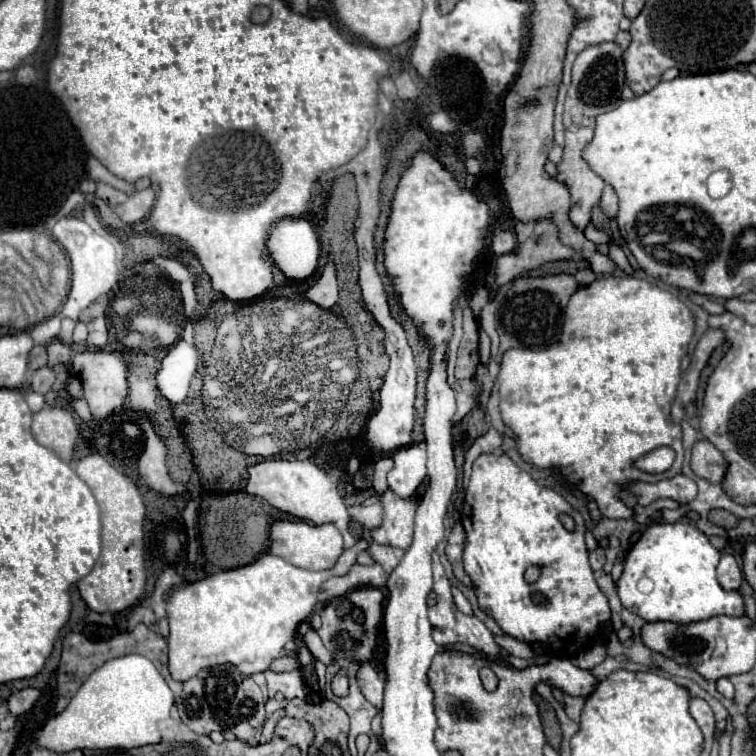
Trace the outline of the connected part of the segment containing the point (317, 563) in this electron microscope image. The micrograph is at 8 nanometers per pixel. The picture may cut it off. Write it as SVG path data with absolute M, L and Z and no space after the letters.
M275 521L269 533L267 553L279 555L295 567L309 571L331 569L343 551L343 539L335 525L309 525L307 521Z

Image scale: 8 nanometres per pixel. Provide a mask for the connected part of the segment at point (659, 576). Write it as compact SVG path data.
M667 523L647 527L635 547L629 551L623 575L617 581L617 593L625 609L645 621L693 623L717 615L741 617L743 597L737 591L725 591L715 575L721 553L709 543L707 535L693 525Z

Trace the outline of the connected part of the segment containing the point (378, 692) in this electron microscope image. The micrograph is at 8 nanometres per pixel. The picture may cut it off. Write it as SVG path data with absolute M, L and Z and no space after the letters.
M359 663L359 673L357 673L357 683L361 693L369 703L373 703L377 709L383 707L383 687L385 681L379 677L377 671L371 671L367 663Z

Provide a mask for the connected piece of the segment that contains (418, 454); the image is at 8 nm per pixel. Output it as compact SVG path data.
M425 443L409 445L393 455L393 469L387 473L389 491L397 497L411 497L427 475Z

